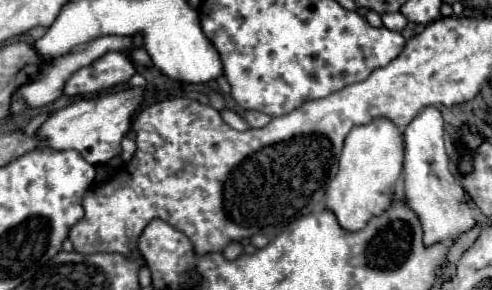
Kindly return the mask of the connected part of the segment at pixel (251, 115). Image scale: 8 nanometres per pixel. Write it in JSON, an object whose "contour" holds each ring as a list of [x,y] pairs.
{"contour":[[[248,110],[244,112],[244,120],[252,126],[252,128],[262,128],[270,122],[270,116],[268,114],[262,114],[262,112],[256,112],[256,110]]]}

